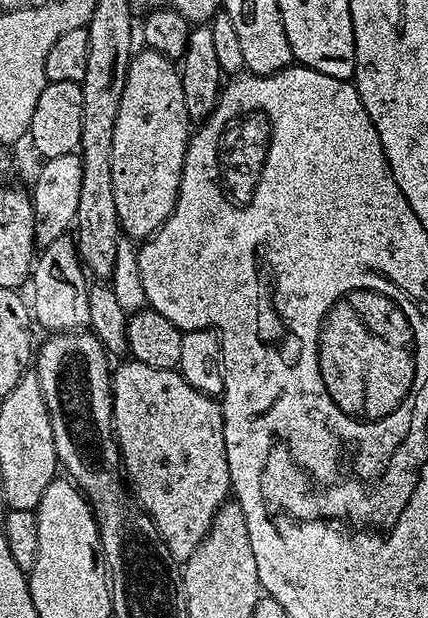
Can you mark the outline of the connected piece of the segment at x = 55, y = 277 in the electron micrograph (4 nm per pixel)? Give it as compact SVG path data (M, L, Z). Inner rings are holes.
M69 234L61 235L52 245L41 248L36 262L32 268L32 274L28 280L31 287L28 294L28 303L32 308L32 319L50 333L59 331L77 331L89 324L88 317L88 286L87 272L84 264L78 258L78 249L74 246L73 238Z

